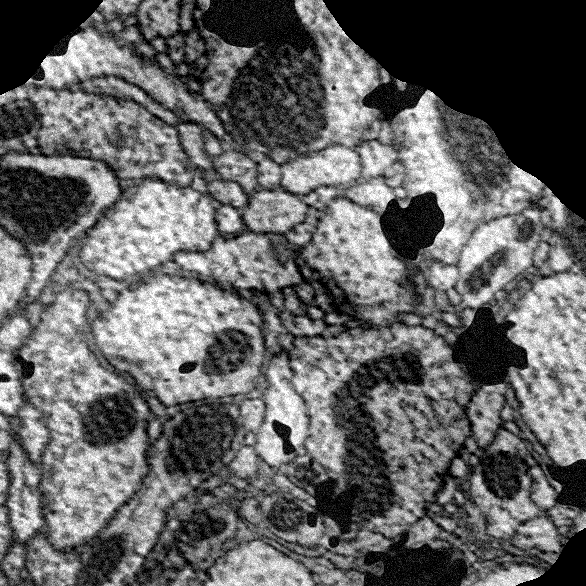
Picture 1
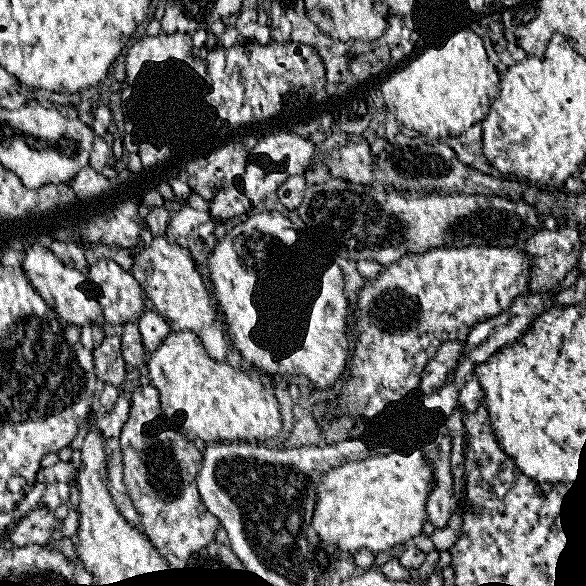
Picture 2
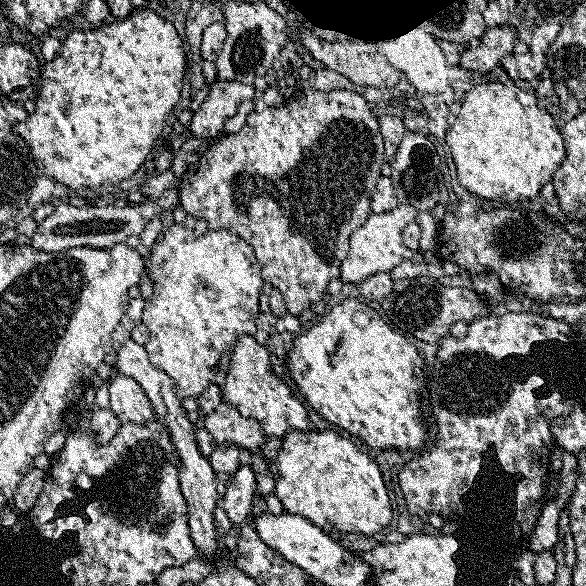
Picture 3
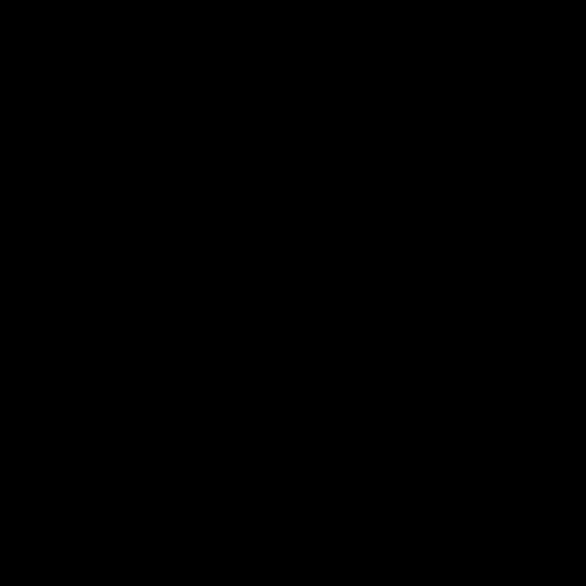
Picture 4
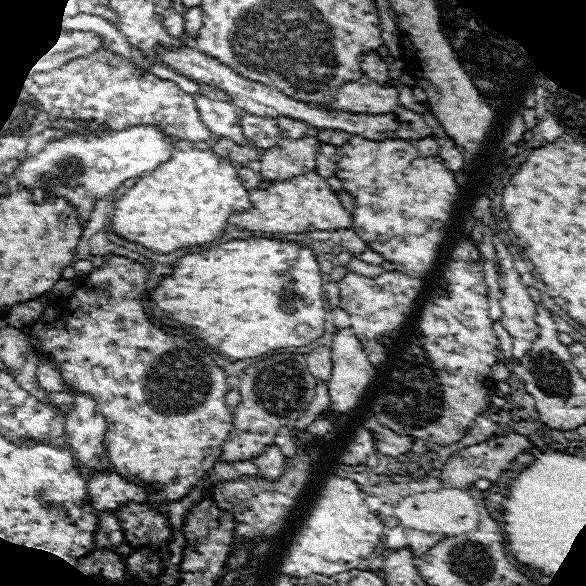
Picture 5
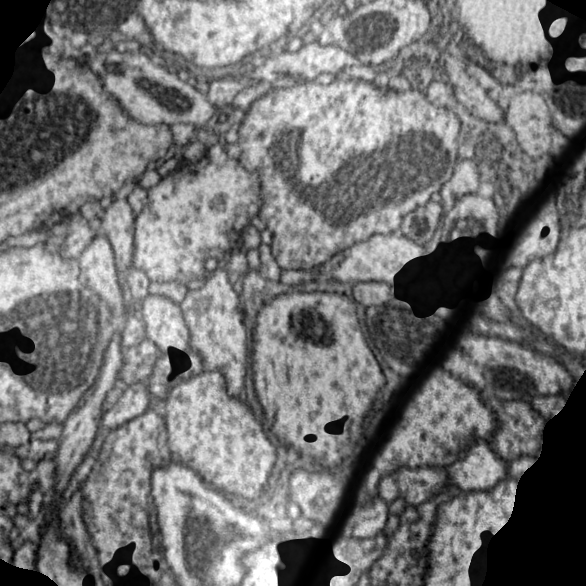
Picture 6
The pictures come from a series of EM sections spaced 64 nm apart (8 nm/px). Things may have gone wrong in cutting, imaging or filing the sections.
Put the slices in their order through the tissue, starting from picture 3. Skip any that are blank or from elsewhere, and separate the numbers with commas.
3, 5, 6, 1, 2

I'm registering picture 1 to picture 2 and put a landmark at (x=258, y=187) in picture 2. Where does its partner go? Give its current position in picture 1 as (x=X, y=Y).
(x=277, y=390)

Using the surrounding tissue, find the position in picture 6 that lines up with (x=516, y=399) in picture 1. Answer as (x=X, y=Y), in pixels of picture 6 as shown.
(x=285, y=38)

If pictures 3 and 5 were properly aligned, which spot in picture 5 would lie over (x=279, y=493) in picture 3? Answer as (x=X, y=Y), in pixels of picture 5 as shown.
(x=204, y=156)

